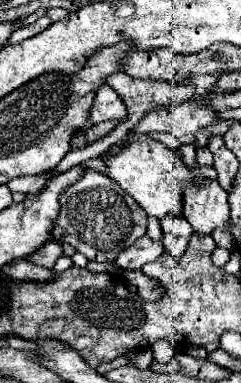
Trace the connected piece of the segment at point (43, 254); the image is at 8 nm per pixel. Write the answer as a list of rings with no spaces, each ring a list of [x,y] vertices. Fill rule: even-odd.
[[[51,240],[51,242],[43,244],[35,254],[31,254],[31,260],[33,260],[35,264],[39,264],[39,266],[53,268],[53,264],[55,264],[55,260],[57,260],[59,256],[63,256],[63,246],[61,246],[61,242]]]

